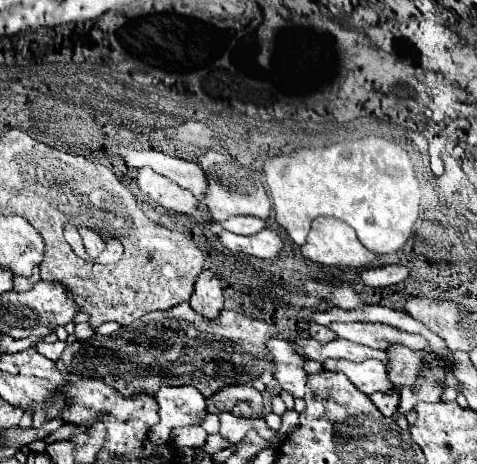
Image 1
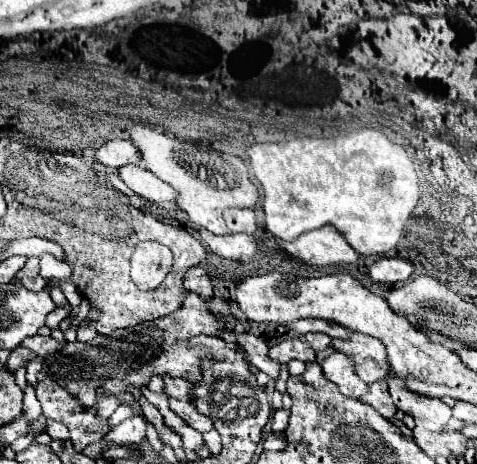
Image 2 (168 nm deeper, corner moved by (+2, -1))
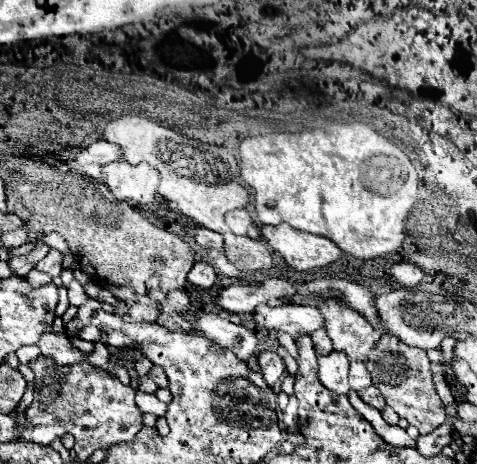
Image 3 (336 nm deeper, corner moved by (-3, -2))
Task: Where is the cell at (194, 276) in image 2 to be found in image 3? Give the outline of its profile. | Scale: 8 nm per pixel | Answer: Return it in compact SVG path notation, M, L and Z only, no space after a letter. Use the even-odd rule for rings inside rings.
M200 260L188 272L188 282L198 286L198 288L212 288L214 282L216 282L216 272L214 272L214 268L208 262Z

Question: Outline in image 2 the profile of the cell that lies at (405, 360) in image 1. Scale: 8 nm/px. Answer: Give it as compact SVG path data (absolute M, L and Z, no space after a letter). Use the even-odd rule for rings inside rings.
M349 331L349 339L345 339L345 341L337 339L337 341L333 341L333 345L337 347L337 351L355 359L357 371L365 383L371 385L375 381L389 377L391 367L387 361L385 345L379 339Z

